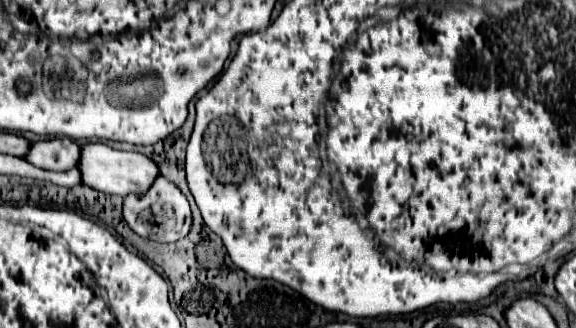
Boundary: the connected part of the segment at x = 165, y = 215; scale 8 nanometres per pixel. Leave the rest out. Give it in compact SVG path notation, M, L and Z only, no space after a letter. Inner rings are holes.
M163 176L155 180L145 196L127 196L123 204L123 216L135 234L155 242L177 242L185 238L191 228L191 210L187 198L173 182Z

